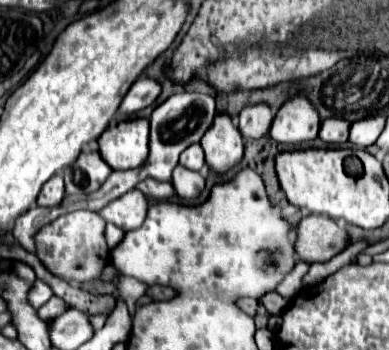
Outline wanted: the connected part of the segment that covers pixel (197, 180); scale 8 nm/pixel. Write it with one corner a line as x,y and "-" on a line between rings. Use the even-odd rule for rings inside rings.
178,164
174,168
172,186
174,186
174,190
176,190
176,194
180,198
186,198
186,200
196,198
204,190
204,184
206,184
206,180
204,180
204,176
200,172
188,170
182,164

